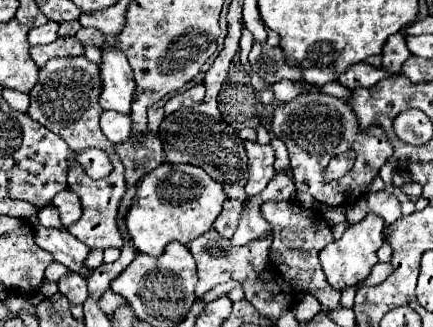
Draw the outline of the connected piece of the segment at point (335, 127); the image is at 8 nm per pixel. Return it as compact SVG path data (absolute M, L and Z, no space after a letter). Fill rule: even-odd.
M301 94L291 102L279 104L273 112L271 130L277 138L285 142L289 150L297 190L307 192L315 200L325 202L329 206L341 206L341 204L345 206L363 196L367 192L369 182L379 174L379 168L391 156L391 146L381 128L373 126L361 132L357 126L357 118L347 106L347 102L327 94ZM349 148L357 152L355 168L351 168L343 178L327 182L323 174L329 160Z

